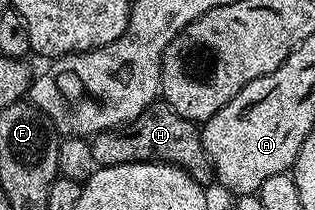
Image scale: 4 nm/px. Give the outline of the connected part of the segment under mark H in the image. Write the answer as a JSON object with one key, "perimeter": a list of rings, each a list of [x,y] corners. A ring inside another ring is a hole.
{"perimeter":[[[156,103],[146,109],[137,119],[115,129],[107,129],[90,138],[93,159],[99,167],[104,165],[128,165],[153,161],[178,165],[199,185],[207,187],[215,181],[215,169],[211,166],[209,155],[205,151],[205,143],[200,126],[194,121],[177,115],[166,103]]]}

